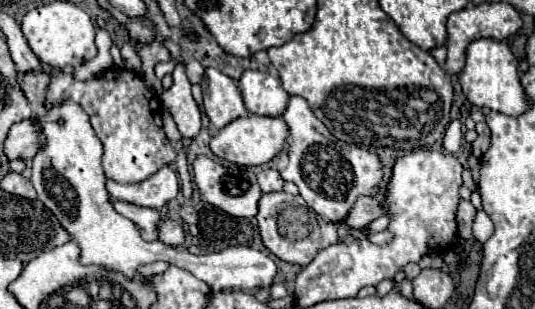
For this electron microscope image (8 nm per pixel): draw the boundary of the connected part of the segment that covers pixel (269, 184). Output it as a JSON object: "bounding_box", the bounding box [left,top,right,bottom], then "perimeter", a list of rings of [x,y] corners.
{"bounding_box":[257,169,285,193],"perimeter":[[[263,169],[263,171],[257,175],[257,179],[259,179],[259,185],[261,185],[261,191],[263,191],[263,193],[281,191],[281,189],[283,189],[283,183],[285,183],[275,169]]]}

